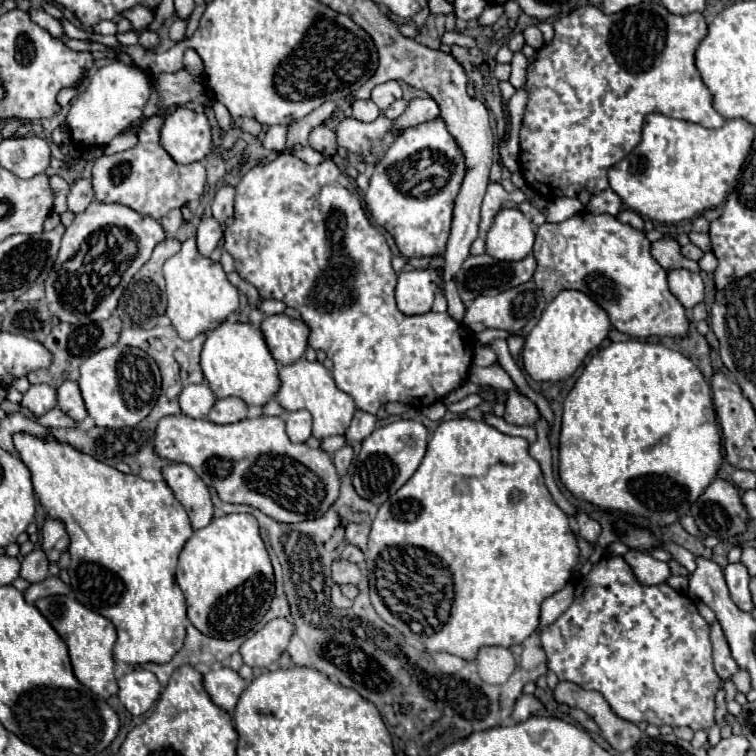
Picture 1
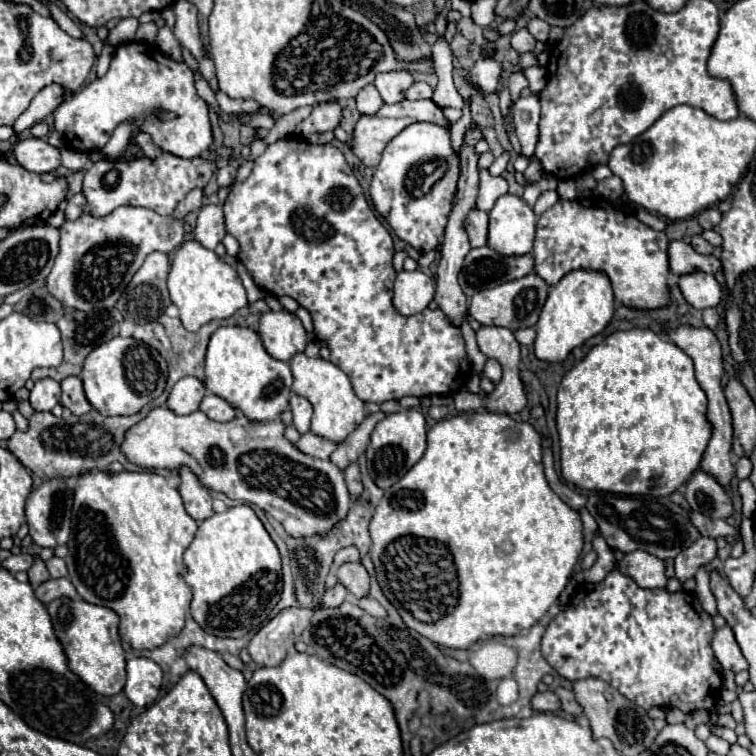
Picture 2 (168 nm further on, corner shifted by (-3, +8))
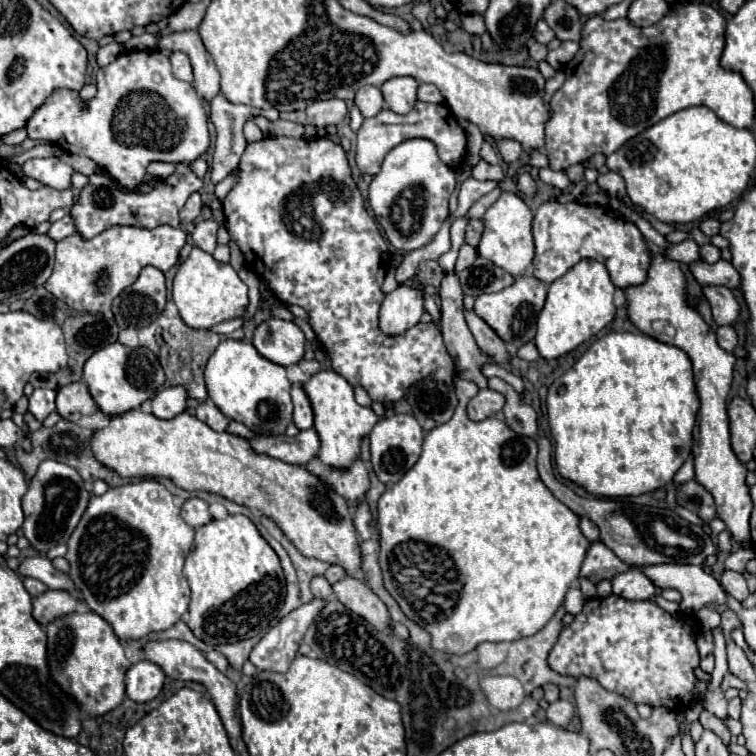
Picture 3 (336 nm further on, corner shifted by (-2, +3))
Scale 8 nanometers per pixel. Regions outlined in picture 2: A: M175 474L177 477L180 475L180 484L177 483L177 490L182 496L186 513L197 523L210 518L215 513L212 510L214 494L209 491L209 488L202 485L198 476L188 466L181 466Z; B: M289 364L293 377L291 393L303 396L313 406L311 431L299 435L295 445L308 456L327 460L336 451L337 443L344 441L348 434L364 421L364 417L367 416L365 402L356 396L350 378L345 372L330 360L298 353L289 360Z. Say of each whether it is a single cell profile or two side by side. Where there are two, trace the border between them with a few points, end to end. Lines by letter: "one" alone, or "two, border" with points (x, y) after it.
A: one
B: two, border (311, 430), (314, 434), (336, 443)

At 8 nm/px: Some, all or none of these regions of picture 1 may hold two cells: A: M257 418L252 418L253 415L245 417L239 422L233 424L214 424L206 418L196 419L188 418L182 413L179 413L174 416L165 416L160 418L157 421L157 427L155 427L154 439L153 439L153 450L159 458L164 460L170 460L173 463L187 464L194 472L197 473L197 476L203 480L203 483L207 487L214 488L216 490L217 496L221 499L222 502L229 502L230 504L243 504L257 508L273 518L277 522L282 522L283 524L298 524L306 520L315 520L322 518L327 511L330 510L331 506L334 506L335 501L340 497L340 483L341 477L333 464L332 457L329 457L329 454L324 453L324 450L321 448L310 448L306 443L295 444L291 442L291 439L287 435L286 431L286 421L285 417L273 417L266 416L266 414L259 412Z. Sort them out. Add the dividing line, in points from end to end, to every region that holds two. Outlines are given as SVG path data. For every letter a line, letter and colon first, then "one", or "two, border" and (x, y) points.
A: one

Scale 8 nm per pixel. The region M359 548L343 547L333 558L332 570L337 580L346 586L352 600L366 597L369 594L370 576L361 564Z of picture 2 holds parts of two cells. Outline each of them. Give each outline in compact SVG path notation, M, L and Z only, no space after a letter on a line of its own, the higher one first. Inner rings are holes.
M346 546L343 547L337 554L334 555L333 558L333 567L332 570L338 569L341 564L346 562L359 562L361 561L359 548L356 546Z
M361 561L346 562L333 572L337 580L346 586L352 600L366 597L369 594L370 576Z

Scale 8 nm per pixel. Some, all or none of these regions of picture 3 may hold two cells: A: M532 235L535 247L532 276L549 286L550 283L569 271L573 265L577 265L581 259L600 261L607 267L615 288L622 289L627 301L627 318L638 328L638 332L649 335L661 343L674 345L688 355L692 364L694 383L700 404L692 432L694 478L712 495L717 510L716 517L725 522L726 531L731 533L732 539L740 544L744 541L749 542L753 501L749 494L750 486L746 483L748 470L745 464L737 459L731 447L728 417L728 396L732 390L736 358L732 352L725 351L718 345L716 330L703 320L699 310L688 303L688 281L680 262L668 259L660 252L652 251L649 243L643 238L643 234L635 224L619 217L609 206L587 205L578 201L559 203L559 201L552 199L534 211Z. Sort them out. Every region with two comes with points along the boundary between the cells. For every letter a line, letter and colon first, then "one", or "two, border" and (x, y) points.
A: two, border (653, 251), (645, 271), (644, 280), (625, 286), (622, 289)

